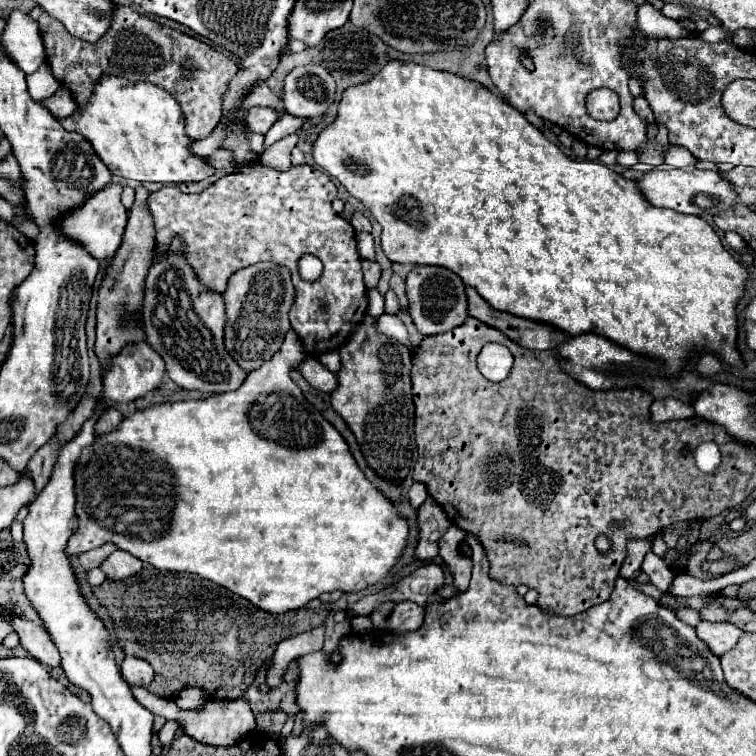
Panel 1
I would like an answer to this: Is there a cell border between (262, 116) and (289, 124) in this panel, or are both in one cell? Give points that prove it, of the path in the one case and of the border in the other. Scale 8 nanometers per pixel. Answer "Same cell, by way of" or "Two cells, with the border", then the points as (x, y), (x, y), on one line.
Two cells, with the border (265, 135), (270, 131), (270, 128), (272, 128), (272, 126), (279, 119)

